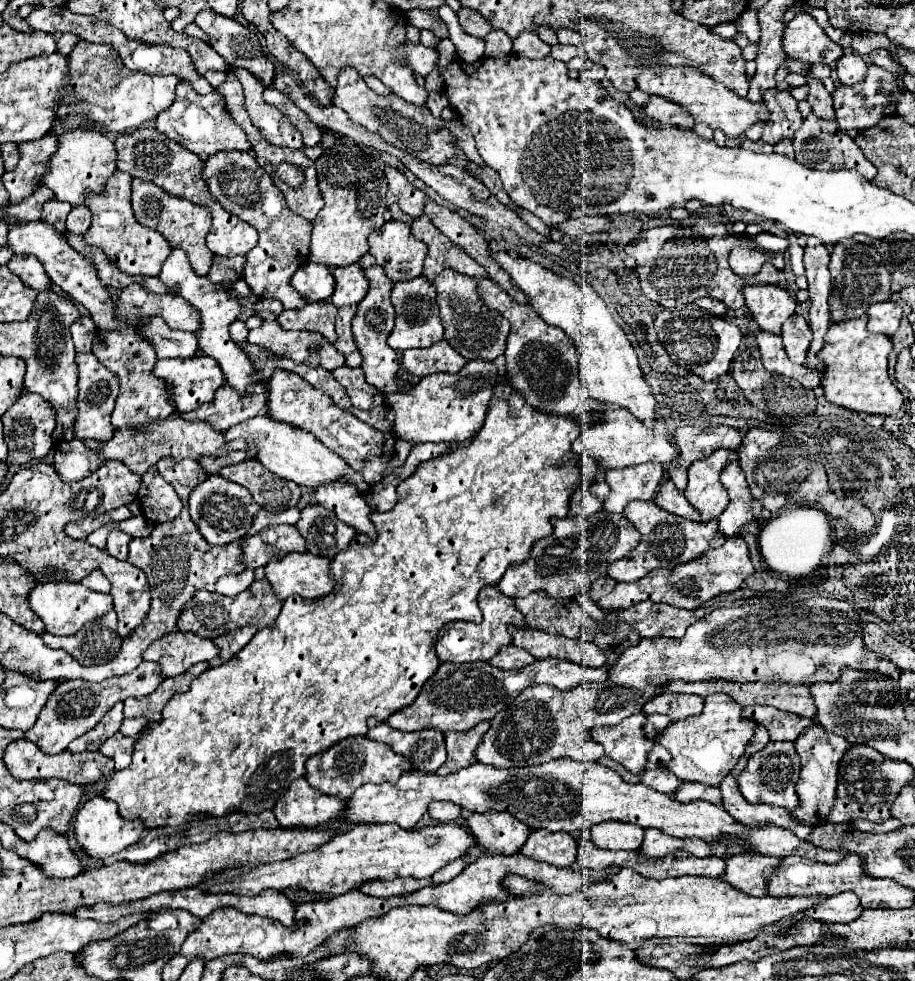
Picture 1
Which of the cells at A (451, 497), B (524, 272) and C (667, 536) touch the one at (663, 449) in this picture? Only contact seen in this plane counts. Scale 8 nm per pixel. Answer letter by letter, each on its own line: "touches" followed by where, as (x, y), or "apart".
A: touches (584, 456)
B: touches (632, 414)
C: apart

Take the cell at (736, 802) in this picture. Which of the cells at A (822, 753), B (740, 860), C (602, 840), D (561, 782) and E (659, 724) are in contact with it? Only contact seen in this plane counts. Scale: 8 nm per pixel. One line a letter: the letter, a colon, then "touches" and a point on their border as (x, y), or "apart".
A: touches (799, 820)
B: apart
C: apart
D: touches (761, 824)
E: apart

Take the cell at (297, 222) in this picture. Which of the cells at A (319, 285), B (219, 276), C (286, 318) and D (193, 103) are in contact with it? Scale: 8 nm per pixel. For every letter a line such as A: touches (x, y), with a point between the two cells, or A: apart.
A: touches (293, 286)
B: touches (244, 267)
C: touches (296, 308)
D: touches (227, 150)

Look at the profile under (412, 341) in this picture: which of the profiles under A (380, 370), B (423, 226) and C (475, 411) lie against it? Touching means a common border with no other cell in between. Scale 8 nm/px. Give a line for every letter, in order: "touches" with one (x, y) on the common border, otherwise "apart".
A: touches (394, 322)
B: touches (427, 278)
C: apart

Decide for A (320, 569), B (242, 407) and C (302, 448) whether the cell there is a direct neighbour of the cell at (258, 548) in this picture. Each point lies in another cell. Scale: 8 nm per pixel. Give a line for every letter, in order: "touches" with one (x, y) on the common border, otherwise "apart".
A: touches (286, 555)
B: apart
C: apart

